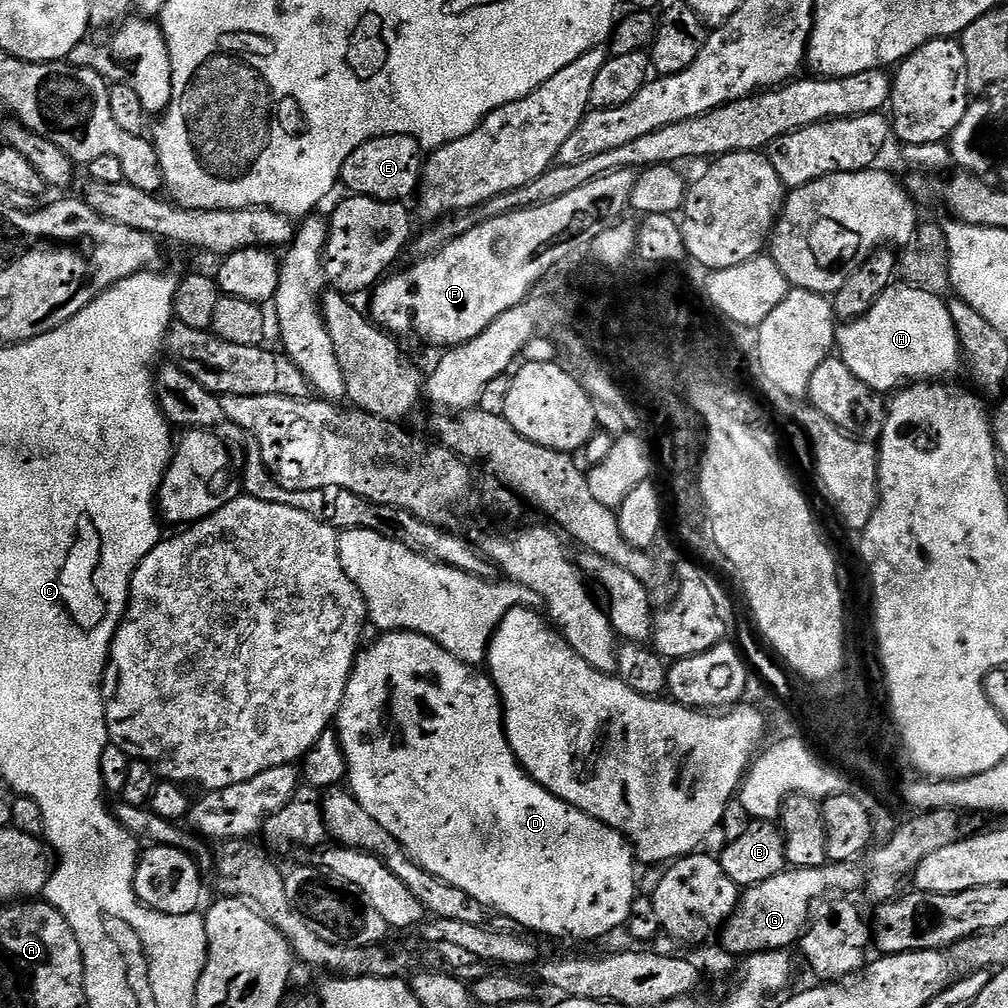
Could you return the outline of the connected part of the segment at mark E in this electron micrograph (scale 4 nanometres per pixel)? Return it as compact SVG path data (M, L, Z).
M379 136L367 140L346 162L340 171L339 183L344 184L354 196L369 196L375 200L403 201L417 191L422 171L422 149L414 138L409 136Z

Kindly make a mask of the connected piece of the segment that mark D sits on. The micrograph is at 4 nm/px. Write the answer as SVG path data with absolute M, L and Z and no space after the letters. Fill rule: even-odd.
M386 632L377 637L368 649L365 647L357 655L356 665L352 668L334 721L334 731L340 737L340 749L348 763L346 784L362 810L366 810L366 814L370 814L370 818L374 818L374 822L378 822L382 830L390 830L390 834L398 838L408 855L430 875L450 886L458 886L458 890L466 890L472 900L477 900L493 913L501 912L502 915L509 916L514 923L521 924L516 926L529 933L541 932L544 936L573 936L576 940L596 940L599 936L610 935L615 928L623 929L630 918L630 906L634 906L638 895L638 861L624 833L608 828L598 818L590 818L590 814L562 802L525 772L508 745L500 695L496 692L495 684L483 671L470 671L469 665L454 658L445 648L438 646L438 642L417 632Z

